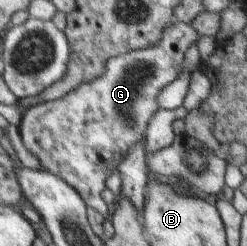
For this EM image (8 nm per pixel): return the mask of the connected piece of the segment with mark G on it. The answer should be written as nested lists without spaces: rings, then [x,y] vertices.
[[[173,22],[167,26],[160,42],[147,49],[135,49],[119,56],[113,56],[108,59],[105,64],[105,72],[101,76],[91,82],[83,82],[65,94],[63,98],[33,104],[26,109],[18,126],[19,136],[25,148],[39,158],[41,169],[45,172],[51,171],[51,174],[55,174],[57,178],[62,178],[73,187],[75,192],[79,193],[87,207],[108,217],[111,208],[101,198],[102,191],[107,188],[105,186],[107,178],[119,168],[119,162],[129,154],[129,148],[145,140],[151,116],[157,110],[161,110],[157,102],[158,95],[171,80],[179,78],[183,70],[181,68],[183,54],[198,40],[197,31],[191,26],[191,23]]]

